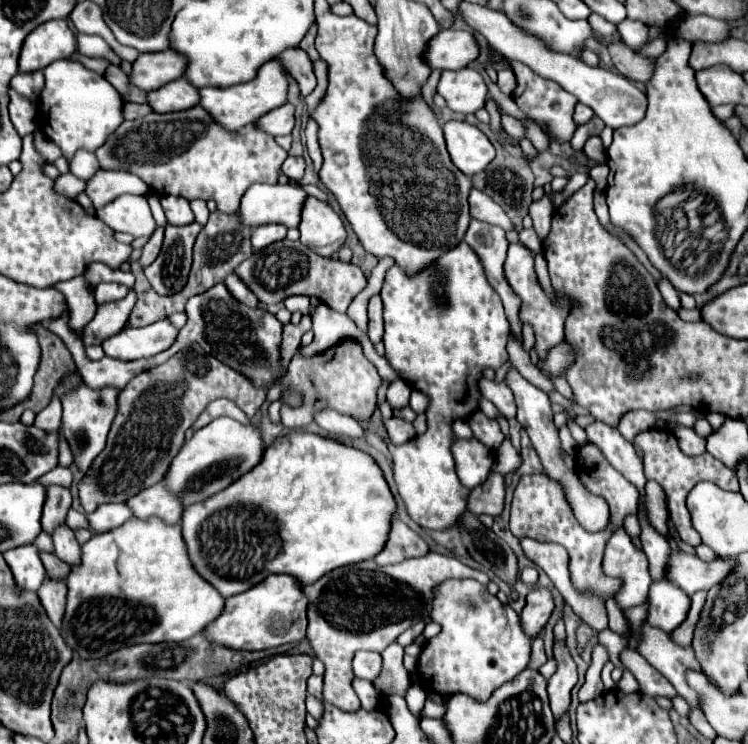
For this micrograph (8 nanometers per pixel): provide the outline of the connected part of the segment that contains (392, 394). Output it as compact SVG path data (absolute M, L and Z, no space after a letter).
M396 379L396 381L392 381L392 383L388 385L386 399L390 399L390 401L392 401L392 409L398 409L398 407L406 407L406 405L408 405L410 393L412 393L410 385L408 385L408 383L404 383L402 379L400 379L400 381Z

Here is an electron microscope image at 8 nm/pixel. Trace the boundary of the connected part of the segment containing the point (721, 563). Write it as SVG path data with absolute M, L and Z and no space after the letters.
M672 551L666 577L668 581L676 583L682 591L692 595L700 589L710 589L712 585L720 583L722 577L730 573L730 565L732 565L730 559L716 559L712 563L706 563L696 555L684 551Z

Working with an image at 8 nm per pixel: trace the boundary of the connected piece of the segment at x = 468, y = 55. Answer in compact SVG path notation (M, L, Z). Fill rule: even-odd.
M444 29L430 41L426 61L432 69L464 69L478 55L480 47L474 33Z

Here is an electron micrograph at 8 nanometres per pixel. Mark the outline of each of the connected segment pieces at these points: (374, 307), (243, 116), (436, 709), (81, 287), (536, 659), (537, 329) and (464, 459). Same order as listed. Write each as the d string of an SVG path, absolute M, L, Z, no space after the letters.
M374 295L368 301L368 337L372 343L380 341L384 333L384 321L382 321L382 299L380 295Z
M278 59L268 61L262 65L262 71L258 71L258 77L248 83L238 83L230 87L202 87L200 89L200 105L224 127L230 131L238 131L240 127L254 123L268 111L280 107L286 103L288 97L288 79L282 63Z
M428 691L428 699L426 699L426 707L424 707L422 715L426 715L426 717L442 717L444 713L446 713L446 705L444 703L436 703L430 697L430 691Z
M84 275L58 283L60 293L64 293L68 307L70 307L70 323L68 327L76 337L82 337L84 325L96 315L96 301L94 301L94 287L86 281Z
M540 637L534 639L532 643L532 659L530 659L530 667L532 669L540 669L546 663L546 653L544 653L544 643Z
M510 243L508 259L506 259L506 265L504 265L504 273L506 273L506 279L508 279L510 287L514 289L514 293L522 299L520 317L522 317L522 323L530 323L534 327L536 351L538 351L538 357L542 359L548 353L548 349L554 347L554 343L560 343L564 339L564 321L570 315L570 309L574 305L562 293L556 293L556 299L550 299L550 295L544 293L544 289L538 283L536 271L534 271L534 257L524 245Z
M456 439L456 443L452 445L452 453L462 485L474 489L488 479L490 465L494 463L492 449L482 445L478 439Z

